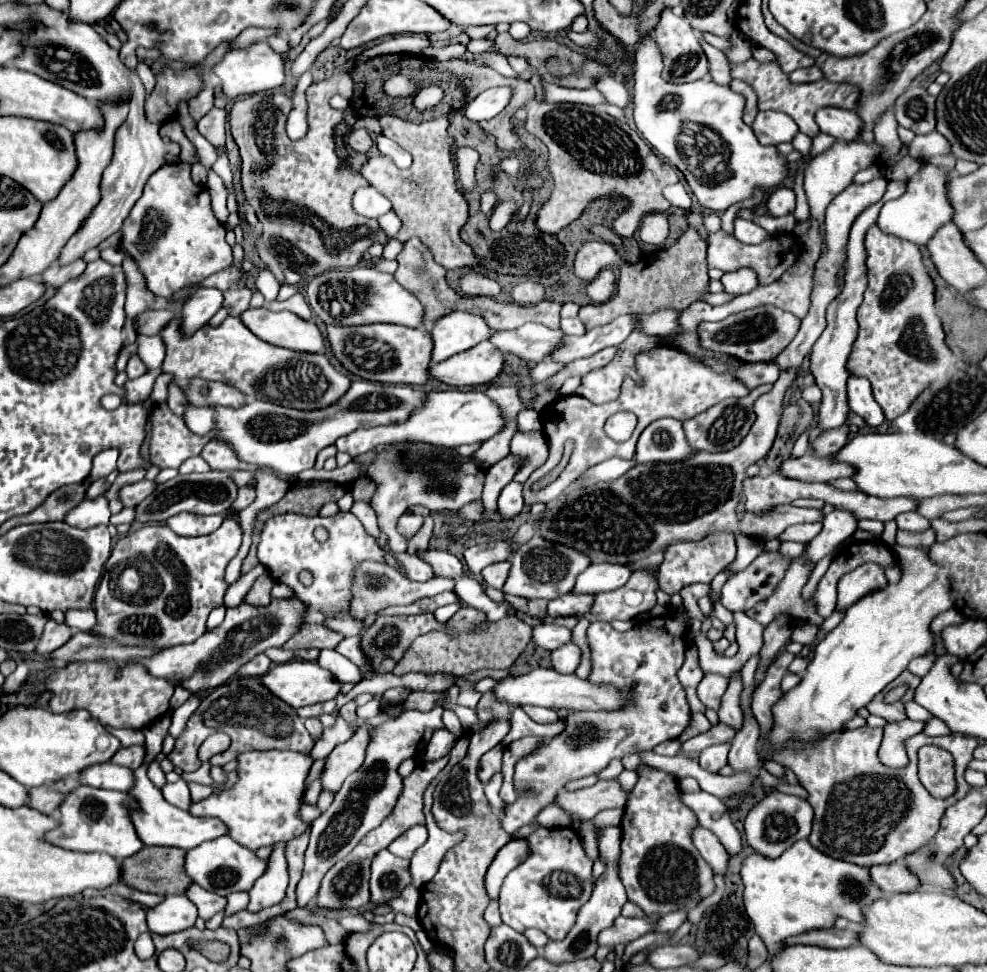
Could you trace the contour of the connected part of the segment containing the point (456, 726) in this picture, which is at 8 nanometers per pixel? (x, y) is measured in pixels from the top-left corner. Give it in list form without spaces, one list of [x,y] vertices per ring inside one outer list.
[[[443,711],[442,721],[447,730],[460,737],[464,733],[463,727],[453,711]]]

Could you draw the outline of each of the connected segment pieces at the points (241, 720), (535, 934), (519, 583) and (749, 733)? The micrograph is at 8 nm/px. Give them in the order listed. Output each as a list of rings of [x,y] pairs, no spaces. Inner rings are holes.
[[[230,678],[226,684],[222,684],[222,688],[212,690],[202,700],[198,710],[188,718],[184,732],[174,744],[174,750],[168,754],[172,764],[182,772],[198,770],[198,748],[212,732],[226,732],[232,738],[232,746],[226,752],[210,758],[214,766],[224,766],[230,760],[236,760],[238,754],[250,750],[294,750],[308,754],[314,748],[314,740],[304,728],[304,722],[296,710],[266,692],[266,688],[258,684],[258,678]]]
[[[528,929],[524,932],[524,935],[528,938],[531,944],[536,946],[536,948],[544,948],[546,942],[548,942],[548,936],[537,929]]]
[[[534,536],[532,540],[528,540],[526,544],[522,544],[514,556],[512,556],[512,570],[510,576],[502,588],[504,594],[514,594],[514,596],[522,596],[522,598],[546,598],[546,600],[554,600],[562,594],[572,592],[576,578],[582,570],[586,570],[590,566],[590,558],[572,548],[572,546],[564,546],[564,544],[554,544],[542,536]]]
[[[744,716],[744,728],[732,740],[730,754],[728,754],[728,764],[734,768],[734,772],[754,770],[756,764],[760,762],[758,750],[756,750],[758,734],[760,734],[758,722],[750,716]]]

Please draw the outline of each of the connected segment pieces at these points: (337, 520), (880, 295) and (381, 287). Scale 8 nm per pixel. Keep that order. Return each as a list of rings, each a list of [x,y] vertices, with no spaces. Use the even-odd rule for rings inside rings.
[[[338,512],[336,516],[332,518],[320,518],[320,516],[314,516],[314,518],[308,518],[308,516],[300,516],[300,514],[280,514],[280,516],[274,516],[266,522],[264,530],[262,530],[262,536],[260,536],[260,544],[258,544],[258,560],[268,568],[270,576],[276,580],[276,582],[284,582],[288,584],[294,594],[298,598],[302,598],[302,602],[306,602],[310,608],[316,608],[318,612],[322,612],[324,616],[332,616],[332,618],[348,618],[344,616],[344,608],[346,608],[346,602],[350,598],[350,582],[352,582],[352,572],[356,568],[358,562],[362,560],[376,560],[376,562],[386,562],[388,560],[388,552],[384,552],[384,560],[382,560],[382,550],[380,546],[376,544],[376,540],[364,530],[364,526],[360,524],[360,520],[352,514],[352,512]],[[316,526],[324,526],[328,532],[334,528],[336,532],[330,532],[330,536],[334,534],[334,538],[326,540],[326,542],[316,542],[314,538],[314,528]],[[300,570],[310,570],[312,576],[314,576],[314,582],[312,586],[302,586],[300,580],[298,580],[298,572]]]
[[[872,226],[866,234],[866,270],[868,286],[864,290],[864,300],[858,308],[860,332],[846,368],[848,372],[856,372],[856,376],[860,374],[870,380],[876,402],[882,406],[886,418],[894,420],[908,410],[910,402],[916,400],[916,396],[932,380],[952,368],[952,352],[944,344],[944,330],[934,308],[934,284],[924,270],[918,246],[884,234],[878,226]]]
[[[370,266],[330,270],[310,280],[306,288],[312,312],[324,322],[334,326],[358,326],[374,322],[417,328],[422,324],[422,304],[406,288],[402,288],[392,274],[376,272]]]

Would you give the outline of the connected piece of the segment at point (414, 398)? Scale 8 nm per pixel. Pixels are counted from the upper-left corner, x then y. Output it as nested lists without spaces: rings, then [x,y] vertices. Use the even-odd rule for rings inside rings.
[[[354,380],[342,398],[320,410],[294,410],[262,400],[246,402],[240,408],[194,406],[186,402],[184,422],[198,436],[206,436],[214,430],[212,440],[228,444],[242,462],[266,466],[278,474],[298,474],[312,468],[318,452],[326,446],[332,446],[340,436],[346,436],[358,428],[406,420],[406,416],[410,416],[410,412],[422,404],[422,396],[424,392],[414,390],[412,386]],[[266,418],[270,418],[270,424],[264,422]]]

